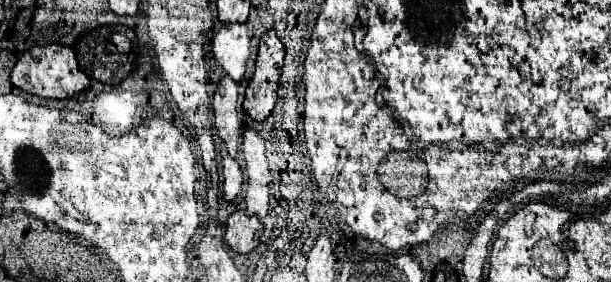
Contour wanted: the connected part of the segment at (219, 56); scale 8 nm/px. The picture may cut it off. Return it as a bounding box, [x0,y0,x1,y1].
[212,23,250,81]

